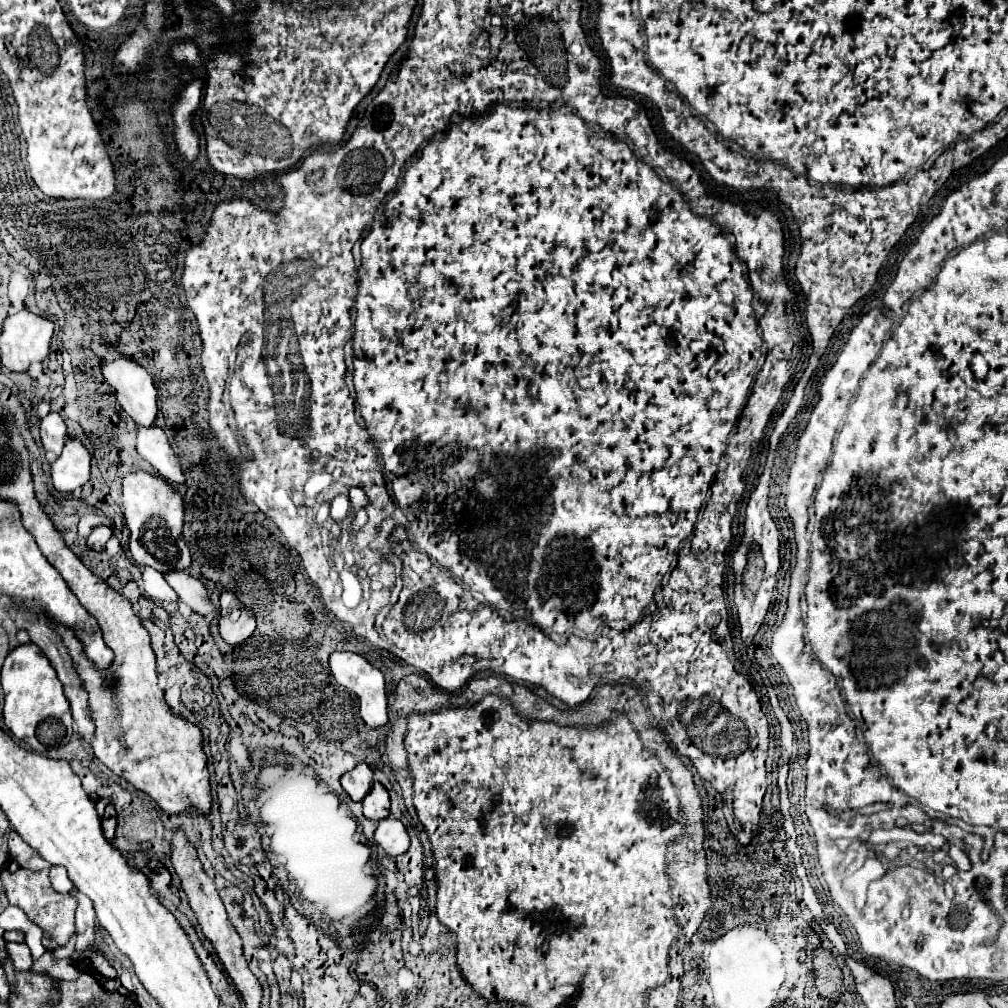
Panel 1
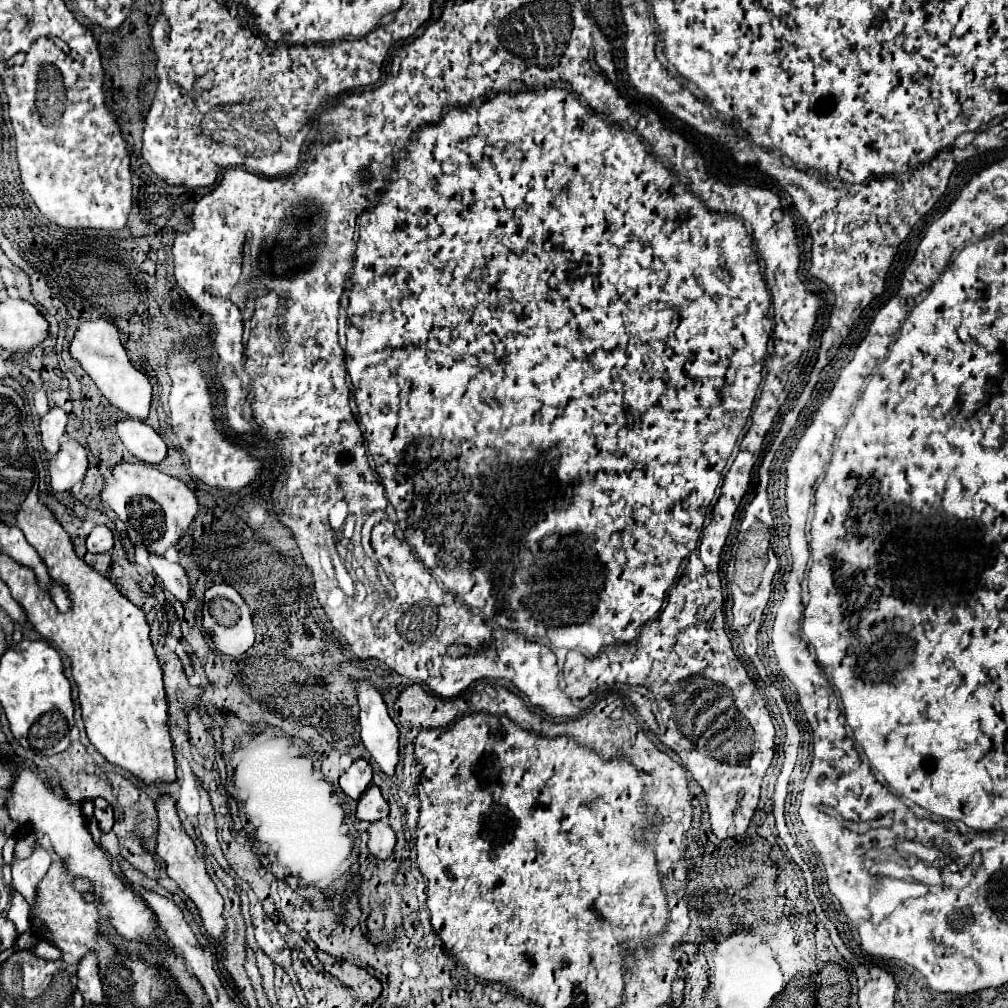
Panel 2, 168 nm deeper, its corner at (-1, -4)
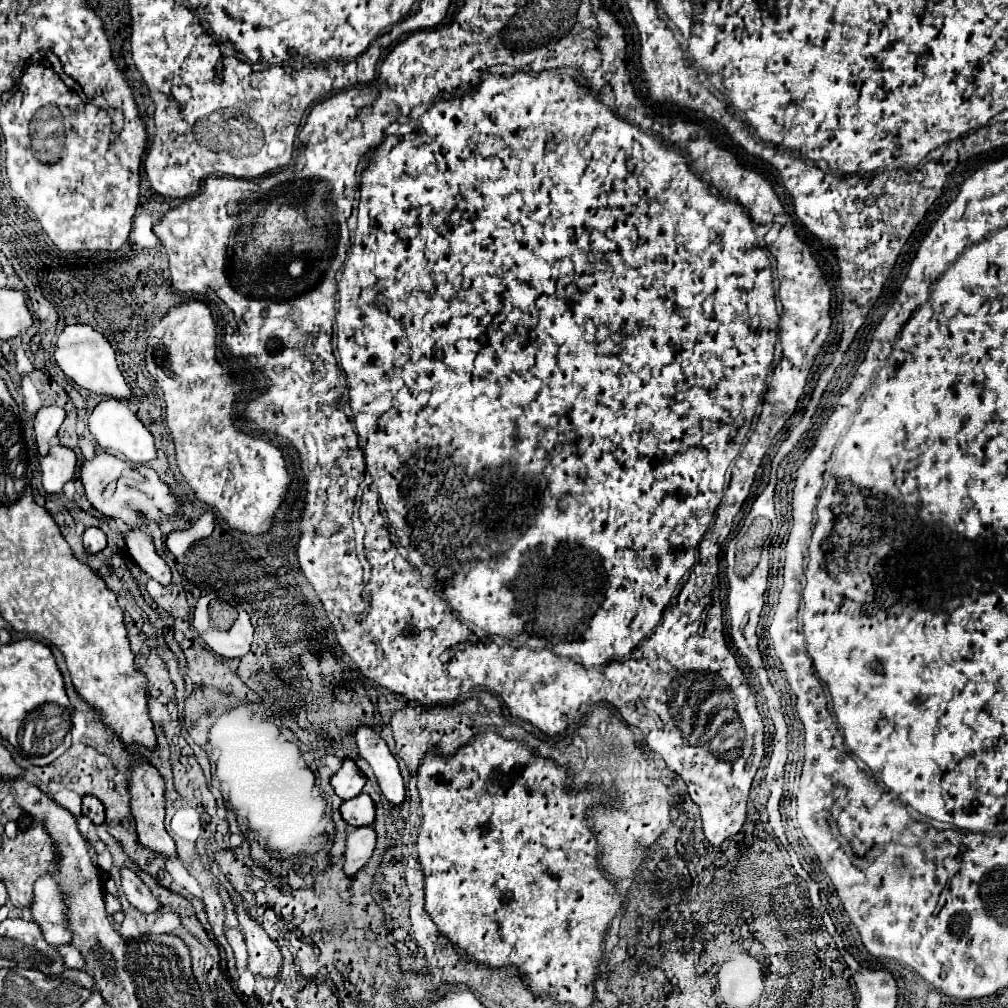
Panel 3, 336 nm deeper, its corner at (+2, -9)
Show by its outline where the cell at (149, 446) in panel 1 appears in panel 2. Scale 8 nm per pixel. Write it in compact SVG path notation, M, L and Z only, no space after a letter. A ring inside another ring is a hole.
M125 419L115 423L117 435L125 443L131 455L149 465L159 465L167 457L165 441L155 433L153 427L137 419Z

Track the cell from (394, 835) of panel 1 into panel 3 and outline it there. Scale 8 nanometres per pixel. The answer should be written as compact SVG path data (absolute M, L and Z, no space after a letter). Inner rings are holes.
M372 826L352 828L346 836L346 850L344 850L344 872L346 876L354 876L372 856L376 844L376 832Z

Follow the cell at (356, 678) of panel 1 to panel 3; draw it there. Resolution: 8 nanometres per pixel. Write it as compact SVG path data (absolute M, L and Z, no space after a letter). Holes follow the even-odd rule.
M360 726L356 730L356 740L358 740L360 756L372 766L384 798L392 806L400 806L406 798L406 790L404 790L404 782L398 770L398 762L392 756L390 748L380 738L380 734L368 726Z

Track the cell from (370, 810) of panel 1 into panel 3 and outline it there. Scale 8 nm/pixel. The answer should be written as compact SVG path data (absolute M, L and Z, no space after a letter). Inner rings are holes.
M358 794L350 800L344 800L340 806L340 814L350 826L368 826L374 822L376 810L368 794Z

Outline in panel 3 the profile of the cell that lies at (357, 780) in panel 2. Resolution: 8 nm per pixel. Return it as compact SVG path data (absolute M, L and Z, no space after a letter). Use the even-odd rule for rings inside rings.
M344 760L342 768L330 778L330 784L342 800L348 800L362 792L366 784L366 776L360 772L360 768L352 760Z

